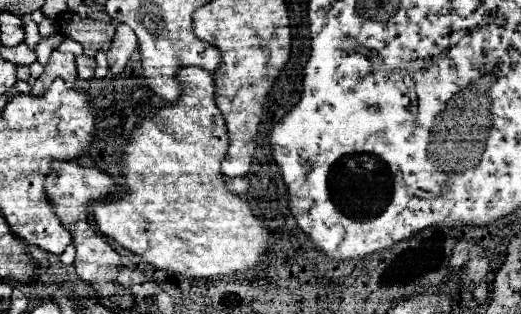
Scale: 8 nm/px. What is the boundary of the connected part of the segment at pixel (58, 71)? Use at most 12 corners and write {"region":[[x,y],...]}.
{"region":[[52,50],[44,74],[32,86],[34,96],[56,80],[72,86],[78,78],[76,56]]}

